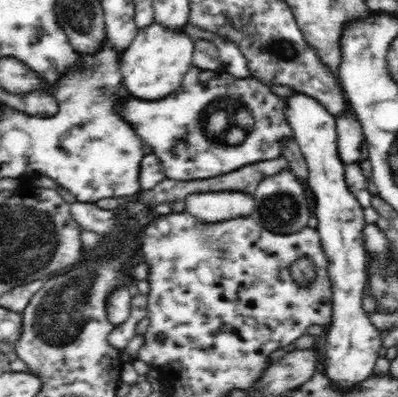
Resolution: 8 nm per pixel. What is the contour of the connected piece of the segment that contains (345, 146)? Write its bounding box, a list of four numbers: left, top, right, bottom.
[336,104,364,165]

